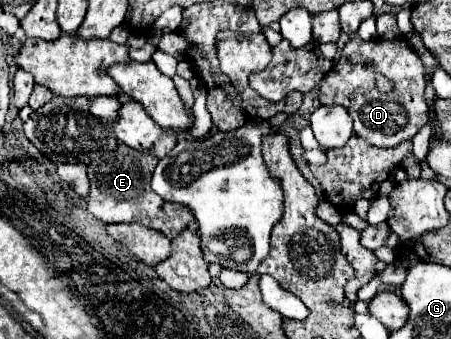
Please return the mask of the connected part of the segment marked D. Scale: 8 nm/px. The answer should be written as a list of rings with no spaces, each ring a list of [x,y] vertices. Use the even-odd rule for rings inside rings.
[[[354,35],[346,45],[344,45],[344,49],[340,51],[340,57],[338,57],[338,61],[334,63],[334,69],[326,75],[326,79],[322,81],[322,85],[320,85],[320,95],[318,95],[318,99],[320,99],[320,103],[322,105],[342,105],[342,107],[346,107],[348,109],[348,113],[350,113],[350,117],[354,119],[354,133],[358,135],[358,137],[362,137],[362,139],[366,139],[370,145],[374,145],[374,147],[382,147],[382,149],[386,149],[386,147],[396,147],[400,141],[404,141],[404,139],[412,139],[426,123],[428,123],[428,107],[426,107],[426,103],[424,103],[424,65],[422,65],[422,61],[418,59],[418,55],[410,49],[410,45],[408,45],[408,41],[404,39],[404,37],[400,37],[400,39],[396,39],[396,41],[384,41],[384,39],[374,39],[374,41],[362,41],[358,35]],[[374,71],[375,77],[376,73],[380,72],[381,75],[384,75],[390,81],[394,81],[396,83],[396,87],[394,87],[394,91],[390,93],[390,95],[380,95],[380,91],[374,87]]]

